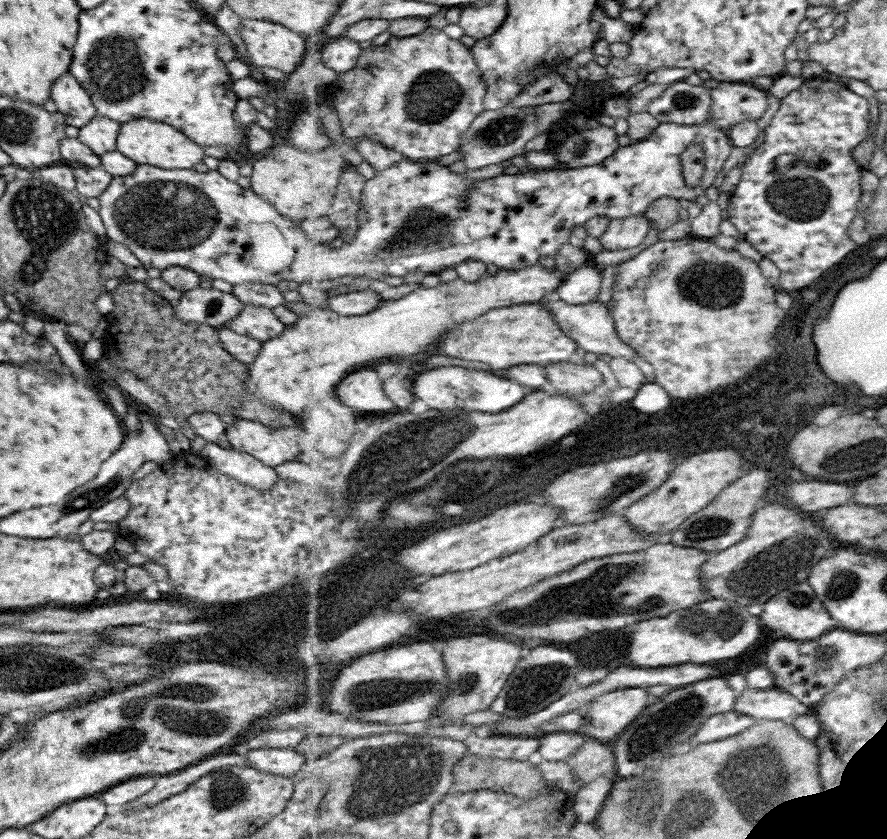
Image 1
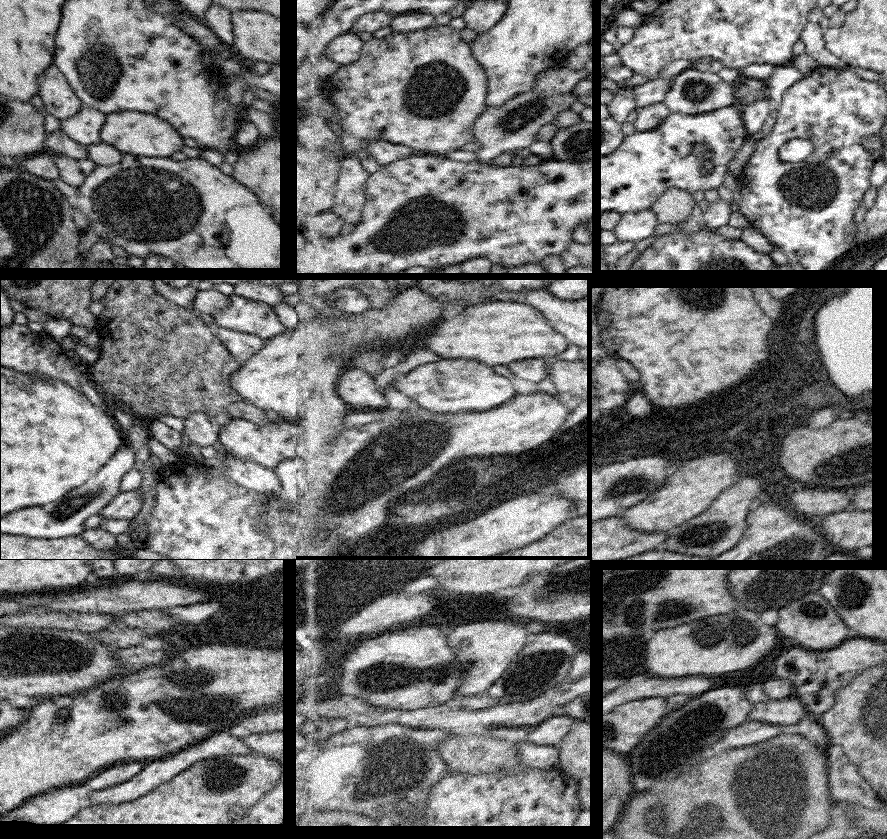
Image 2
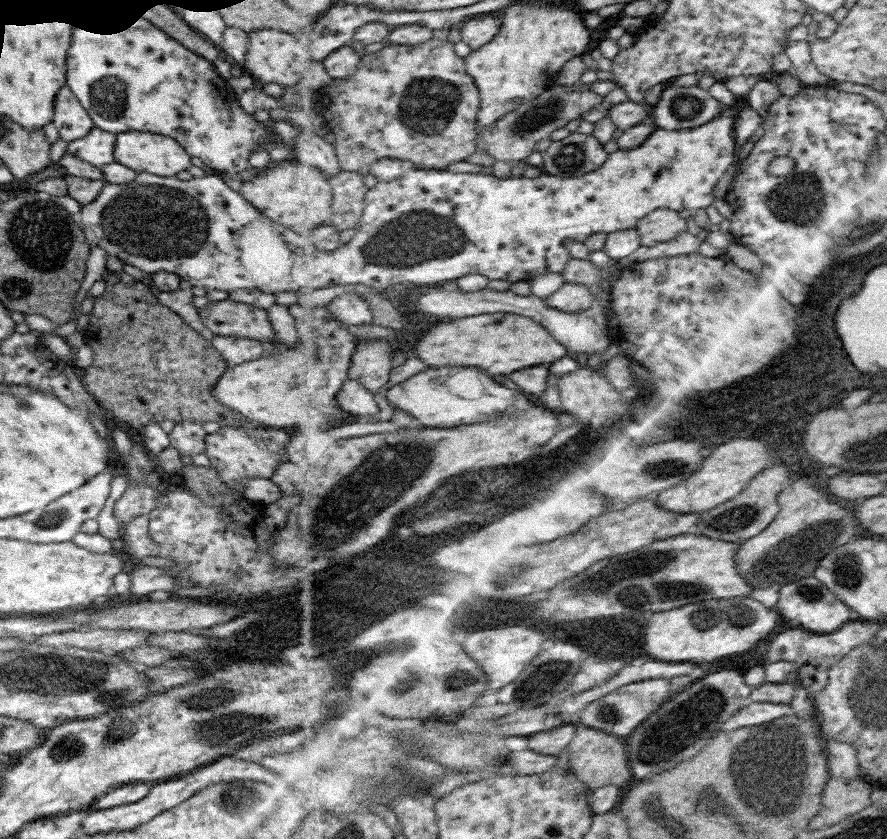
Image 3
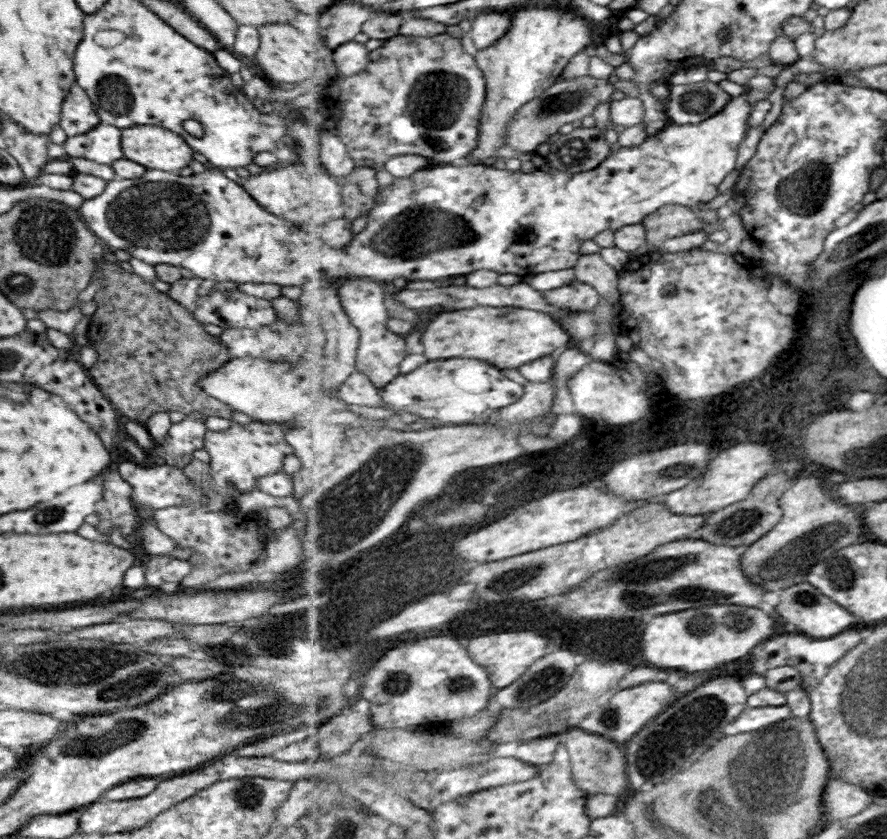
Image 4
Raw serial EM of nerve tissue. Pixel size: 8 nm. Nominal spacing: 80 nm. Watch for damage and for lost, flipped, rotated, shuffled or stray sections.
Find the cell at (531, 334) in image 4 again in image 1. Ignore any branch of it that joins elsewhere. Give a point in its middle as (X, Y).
(525, 334)

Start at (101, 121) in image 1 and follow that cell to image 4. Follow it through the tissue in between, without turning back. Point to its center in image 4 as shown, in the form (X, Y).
(102, 145)

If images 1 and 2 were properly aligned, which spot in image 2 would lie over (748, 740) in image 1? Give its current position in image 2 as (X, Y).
(759, 751)

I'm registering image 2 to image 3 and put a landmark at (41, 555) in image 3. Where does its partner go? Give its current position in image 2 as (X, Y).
(47, 548)

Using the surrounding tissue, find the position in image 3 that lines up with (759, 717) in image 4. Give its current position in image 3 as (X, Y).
(765, 711)

